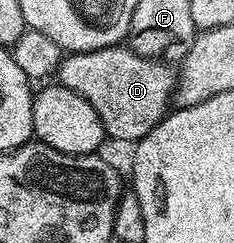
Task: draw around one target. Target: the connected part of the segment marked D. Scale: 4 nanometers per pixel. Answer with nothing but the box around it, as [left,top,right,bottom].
[57,43,176,143]

